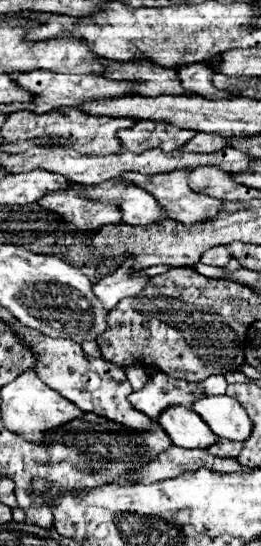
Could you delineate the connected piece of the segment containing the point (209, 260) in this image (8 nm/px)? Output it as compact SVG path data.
M219 245L219 247L213 247L213 249L205 251L205 253L203 253L203 257L201 257L201 263L217 265L217 267L225 267L225 265L233 259L233 255L231 255L227 249L229 249L229 247Z

